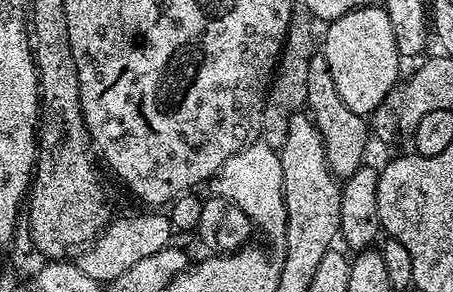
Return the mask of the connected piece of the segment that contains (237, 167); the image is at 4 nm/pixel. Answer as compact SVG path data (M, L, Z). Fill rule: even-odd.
M250 147L231 155L225 166L215 178L216 192L233 201L245 212L250 222L269 237L284 238L289 216L285 210L285 192L283 191L283 167L280 156L269 147L257 149Z

